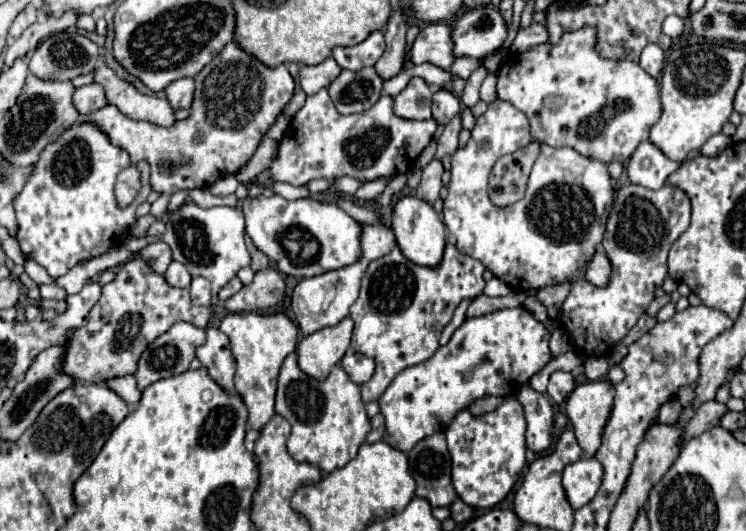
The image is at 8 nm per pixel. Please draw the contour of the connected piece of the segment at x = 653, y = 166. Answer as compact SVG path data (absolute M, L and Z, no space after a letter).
M641 142L639 148L629 158L629 180L633 184L659 190L671 172L675 172L681 164L669 160L655 144Z

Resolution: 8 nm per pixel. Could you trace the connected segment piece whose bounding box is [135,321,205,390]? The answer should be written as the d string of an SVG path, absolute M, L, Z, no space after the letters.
M183 321L171 326L155 342L151 342L149 348L143 352L143 356L139 358L139 368L135 374L135 378L139 382L139 390L145 390L149 384L157 382L161 378L169 378L169 376L183 374L185 370L189 370L189 364L195 358L195 350L203 342L205 342L205 330L203 328L197 328L197 326Z

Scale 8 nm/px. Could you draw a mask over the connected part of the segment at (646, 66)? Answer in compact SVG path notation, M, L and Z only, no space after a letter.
M647 44L647 48L643 50L641 54L641 68L651 74L653 78L657 78L661 74L661 68L663 68L663 62L665 62L665 52L657 46L657 44Z

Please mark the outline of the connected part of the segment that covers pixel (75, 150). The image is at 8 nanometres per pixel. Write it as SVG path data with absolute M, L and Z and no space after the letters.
M73 124L63 132L51 146L47 146L35 172L29 176L23 192L15 200L17 212L17 240L25 258L41 264L51 278L67 274L81 260L89 260L119 246L129 236L133 222L137 220L135 210L147 200L149 186L149 164L139 162L141 188L137 198L127 206L119 208L113 188L117 174L131 164L127 152L113 146L109 138L93 124Z

